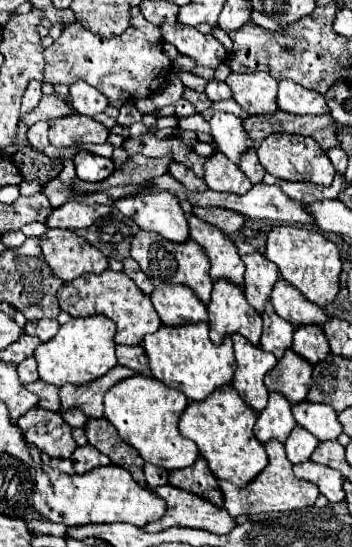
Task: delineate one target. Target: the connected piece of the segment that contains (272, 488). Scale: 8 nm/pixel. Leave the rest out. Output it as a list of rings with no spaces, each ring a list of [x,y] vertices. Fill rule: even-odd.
[[[269,441],[265,443],[265,451],[269,455],[269,465],[263,469],[263,473],[259,473],[259,477],[255,481],[251,481],[247,487],[237,487],[233,483],[221,481],[221,491],[225,497],[225,509],[229,511],[231,517],[239,517],[245,515],[245,505],[249,505],[251,513],[273,513],[273,511],[293,511],[293,509],[303,509],[303,507],[311,507],[315,505],[317,497],[319,497],[319,489],[315,485],[309,485],[309,481],[301,481],[293,475],[293,465],[291,461],[285,457],[285,447],[283,443],[277,441]]]

